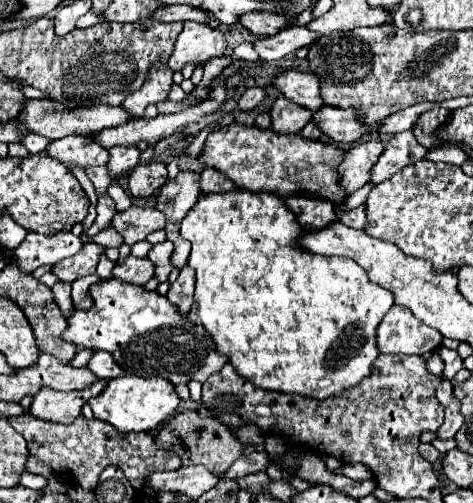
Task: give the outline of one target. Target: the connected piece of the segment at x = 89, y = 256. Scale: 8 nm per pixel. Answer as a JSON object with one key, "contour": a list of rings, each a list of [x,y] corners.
{"contour":[[[85,243],[85,247],[75,257],[63,259],[63,263],[53,265],[53,273],[57,275],[59,281],[73,283],[79,277],[95,273],[97,261],[99,261],[99,257],[101,257],[103,251],[105,249],[101,245],[97,245],[97,243]]]}

